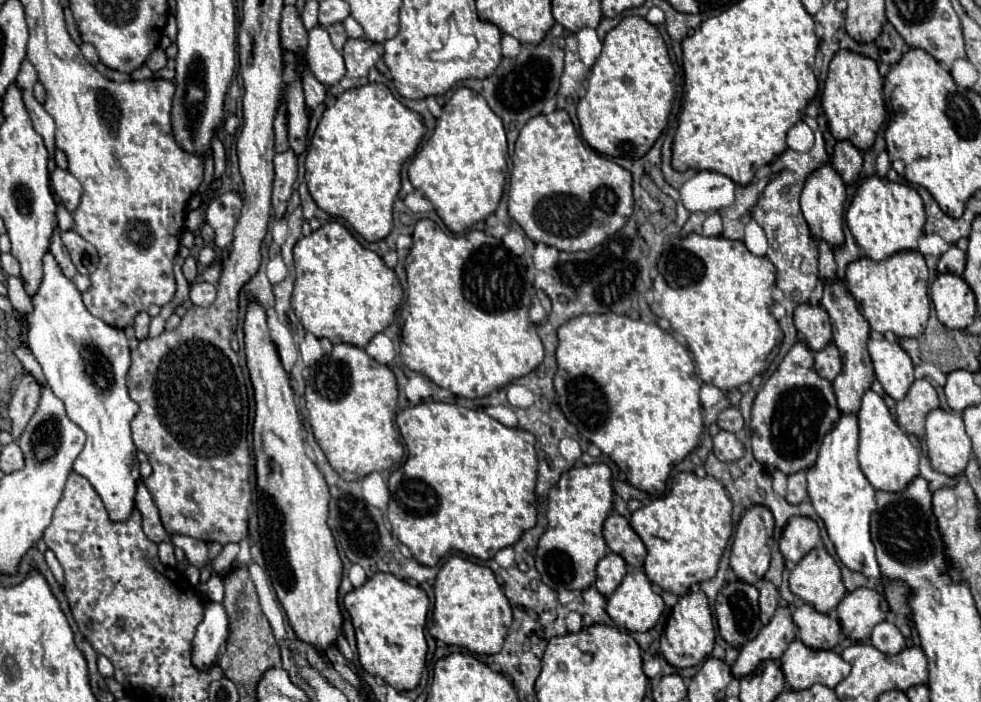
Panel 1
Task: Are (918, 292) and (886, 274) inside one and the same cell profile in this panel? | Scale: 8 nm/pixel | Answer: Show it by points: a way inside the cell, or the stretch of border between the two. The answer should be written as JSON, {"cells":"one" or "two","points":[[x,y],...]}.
{"cells":"one","points":[[891,300]]}

